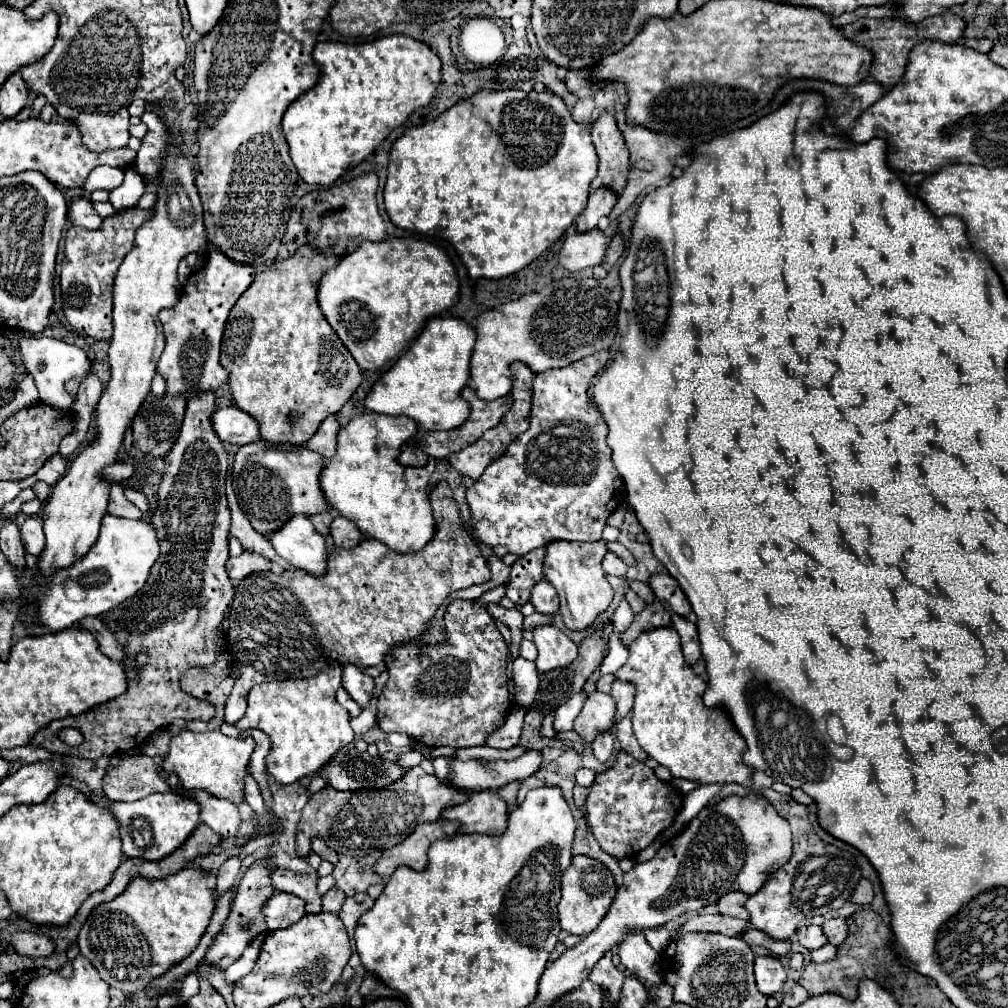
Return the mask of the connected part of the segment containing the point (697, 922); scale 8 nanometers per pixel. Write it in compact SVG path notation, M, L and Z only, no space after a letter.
M700 914L700 916L688 918L680 926L678 934L684 934L684 932L720 932L726 936L740 936L748 926L750 926L748 920L740 920L740 918L732 918L732 916Z

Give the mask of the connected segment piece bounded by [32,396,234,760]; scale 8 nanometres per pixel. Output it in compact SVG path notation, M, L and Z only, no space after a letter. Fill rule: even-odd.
M192 396L192 400L188 400L180 436L172 454L164 460L166 468L150 520L160 542L160 556L152 566L144 588L120 606L102 614L102 622L112 630L126 652L122 664L128 690L84 714L50 722L34 734L32 746L48 748L56 754L98 760L102 756L144 746L154 730L170 726L176 718L208 720L214 716L214 708L208 702L182 692L180 686L186 670L206 670L222 654L220 634L216 632L220 632L220 624L234 596L234 588L224 568L228 560L230 530L230 510L224 492L228 456L222 440L212 428L210 418L214 410L214 396ZM140 652L148 656L148 664L136 668L134 662ZM66 726L78 728L84 734L82 746L70 748L58 740L58 730Z

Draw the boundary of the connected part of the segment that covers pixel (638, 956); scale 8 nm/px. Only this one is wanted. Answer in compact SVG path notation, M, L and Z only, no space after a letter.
M644 934L628 936L628 940L620 944L618 956L620 956L620 964L624 966L624 970L628 970L638 980L650 986L662 984L658 952L650 948L650 944L644 940Z

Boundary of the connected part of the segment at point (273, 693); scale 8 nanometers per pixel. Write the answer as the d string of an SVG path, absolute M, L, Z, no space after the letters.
M326 666L314 678L256 684L250 690L246 714L234 726L260 728L268 734L272 748L266 756L266 772L280 784L292 784L304 776L316 774L342 746L354 740L350 716L336 700L340 686L342 670Z

